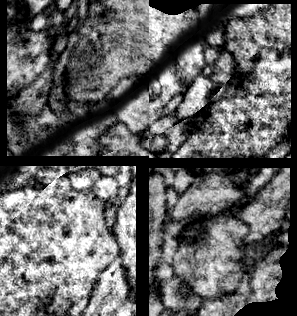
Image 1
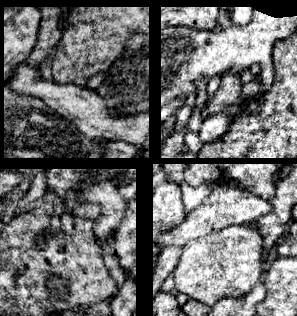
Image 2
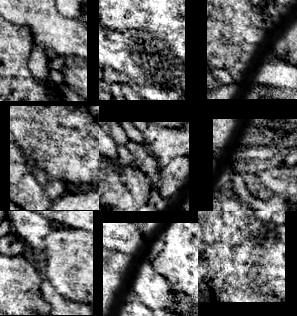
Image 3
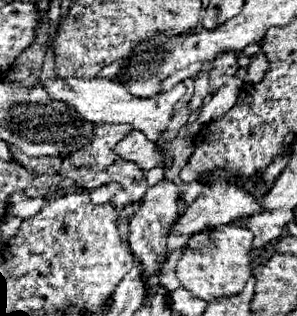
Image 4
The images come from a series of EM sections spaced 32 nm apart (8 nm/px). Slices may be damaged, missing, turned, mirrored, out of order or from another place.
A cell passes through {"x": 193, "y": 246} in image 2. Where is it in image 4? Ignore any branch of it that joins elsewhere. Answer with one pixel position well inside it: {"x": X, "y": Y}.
{"x": 215, "y": 265}

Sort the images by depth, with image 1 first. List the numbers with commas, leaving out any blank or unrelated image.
1, 4, 3, 2

